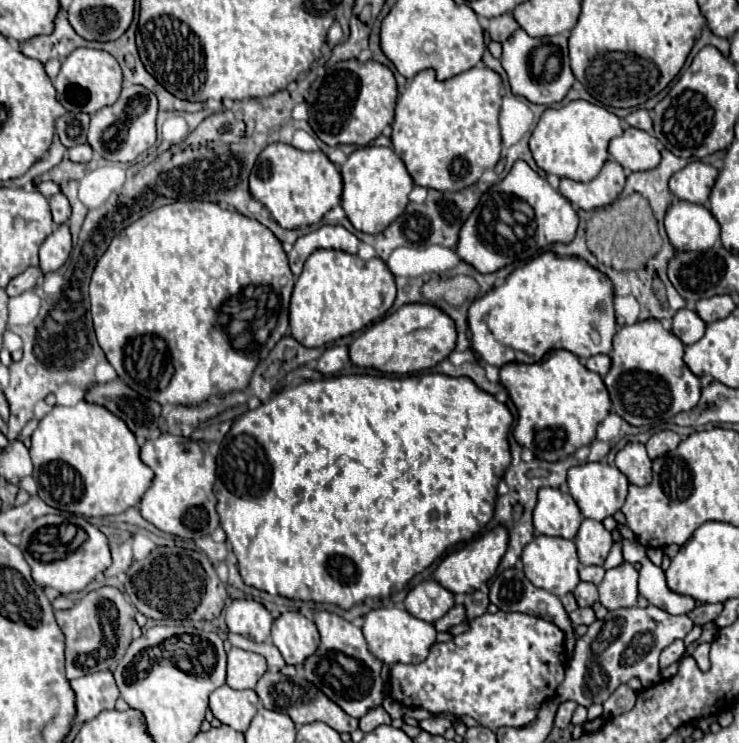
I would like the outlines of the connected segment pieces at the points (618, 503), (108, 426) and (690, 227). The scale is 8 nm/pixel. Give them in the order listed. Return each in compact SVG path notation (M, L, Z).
M587 462L581 466L575 466L567 474L567 484L569 492L575 498L581 514L591 520L605 520L607 516L613 516L617 510L621 510L625 498L627 498L627 488L629 482L627 478L611 464L607 462Z
M85 400L69 408L53 406L33 432L29 452L37 496L57 510L65 506L67 512L85 518L121 514L137 506L153 480L153 470L141 462L139 446L125 422Z
M675 200L665 214L665 230L675 250L709 250L719 240L719 224L699 204Z

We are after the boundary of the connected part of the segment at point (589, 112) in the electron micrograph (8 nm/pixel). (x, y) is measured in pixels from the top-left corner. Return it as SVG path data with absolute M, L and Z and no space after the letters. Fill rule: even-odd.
M573 100L563 108L547 108L541 114L529 138L529 148L537 166L545 174L555 174L561 180L569 178L575 182L589 182L599 174L609 158L609 140L619 134L623 134L623 128L619 126L619 118L615 114L587 100Z

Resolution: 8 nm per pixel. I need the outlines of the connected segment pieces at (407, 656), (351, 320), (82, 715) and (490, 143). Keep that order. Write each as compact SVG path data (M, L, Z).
M377 608L365 614L363 618L363 634L369 644L369 650L385 664L395 664L395 662L423 662L427 658L431 646L437 642L437 630L433 624L415 618L409 614L405 608Z
M315 250L307 258L291 296L291 336L307 348L325 346L381 320L393 302L395 278L381 258L365 262L343 250Z
M101 670L71 680L75 692L75 718L73 726L85 724L97 718L103 710L111 710L119 698L119 688L115 684L111 670Z
M471 68L447 82L435 80L433 70L419 72L399 96L393 122L393 150L407 166L417 186L433 188L439 192L459 192L473 186L487 168L495 168L501 158L501 134L499 134L499 110L501 110L501 78L489 68Z

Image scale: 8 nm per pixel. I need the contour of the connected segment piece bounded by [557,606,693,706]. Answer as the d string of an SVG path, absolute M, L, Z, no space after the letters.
M657 606L619 608L609 612L603 620L595 620L587 634L579 638L575 658L571 658L565 672L565 682L557 690L559 700L575 700L581 706L591 706L595 702L603 704L617 690L617 686L629 682L631 678L639 678L643 688L657 684L661 680L661 650L673 640L685 638L691 628L693 622L687 616L671 616Z

